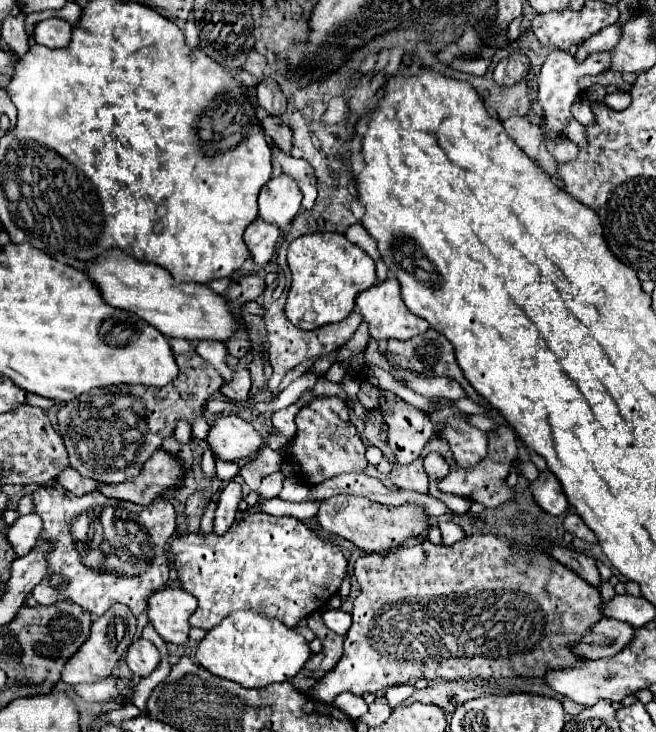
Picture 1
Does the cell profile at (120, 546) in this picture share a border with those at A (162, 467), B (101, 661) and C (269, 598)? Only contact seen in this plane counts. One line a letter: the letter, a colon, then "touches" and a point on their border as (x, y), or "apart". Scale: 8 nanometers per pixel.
A: touches (129, 500)
B: touches (118, 602)
C: touches (169, 560)

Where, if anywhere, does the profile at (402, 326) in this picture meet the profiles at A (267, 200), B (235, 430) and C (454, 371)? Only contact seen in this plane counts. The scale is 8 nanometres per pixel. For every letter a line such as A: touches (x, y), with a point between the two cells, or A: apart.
A: apart
B: apart
C: touches (408, 338)

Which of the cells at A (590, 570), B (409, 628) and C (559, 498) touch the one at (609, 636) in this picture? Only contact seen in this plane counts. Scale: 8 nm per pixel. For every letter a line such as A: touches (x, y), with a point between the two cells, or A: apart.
A: apart
B: touches (583, 637)
C: apart

